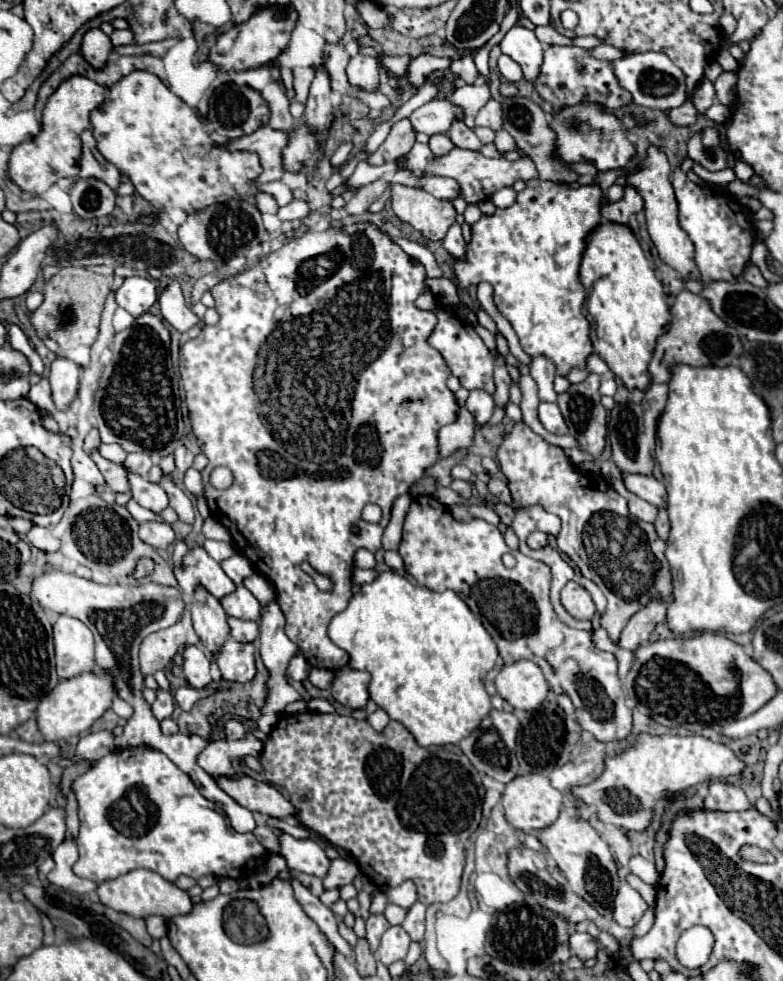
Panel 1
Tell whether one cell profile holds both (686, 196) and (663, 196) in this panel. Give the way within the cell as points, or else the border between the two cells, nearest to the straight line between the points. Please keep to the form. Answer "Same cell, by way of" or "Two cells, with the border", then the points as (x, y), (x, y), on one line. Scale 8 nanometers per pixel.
Two cells, with the border (672, 171), (670, 179), (678, 204), (678, 221), (681, 228), (685, 230), (691, 242), (695, 245), (695, 262), (697, 263), (700, 275)

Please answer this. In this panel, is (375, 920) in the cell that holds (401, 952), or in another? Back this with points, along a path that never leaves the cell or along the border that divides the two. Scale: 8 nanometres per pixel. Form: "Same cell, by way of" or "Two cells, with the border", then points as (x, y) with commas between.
Two cells, with the border (376, 953), (376, 949), (379, 947), (383, 934), (392, 925)

